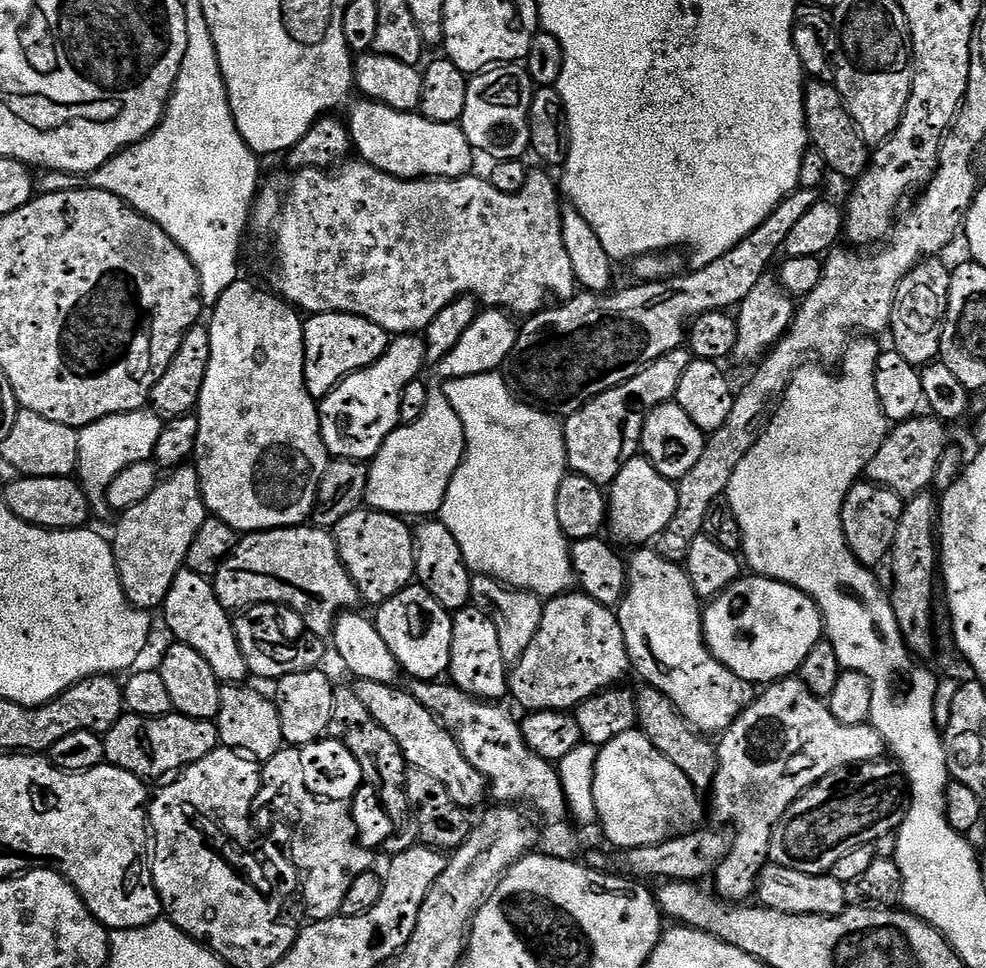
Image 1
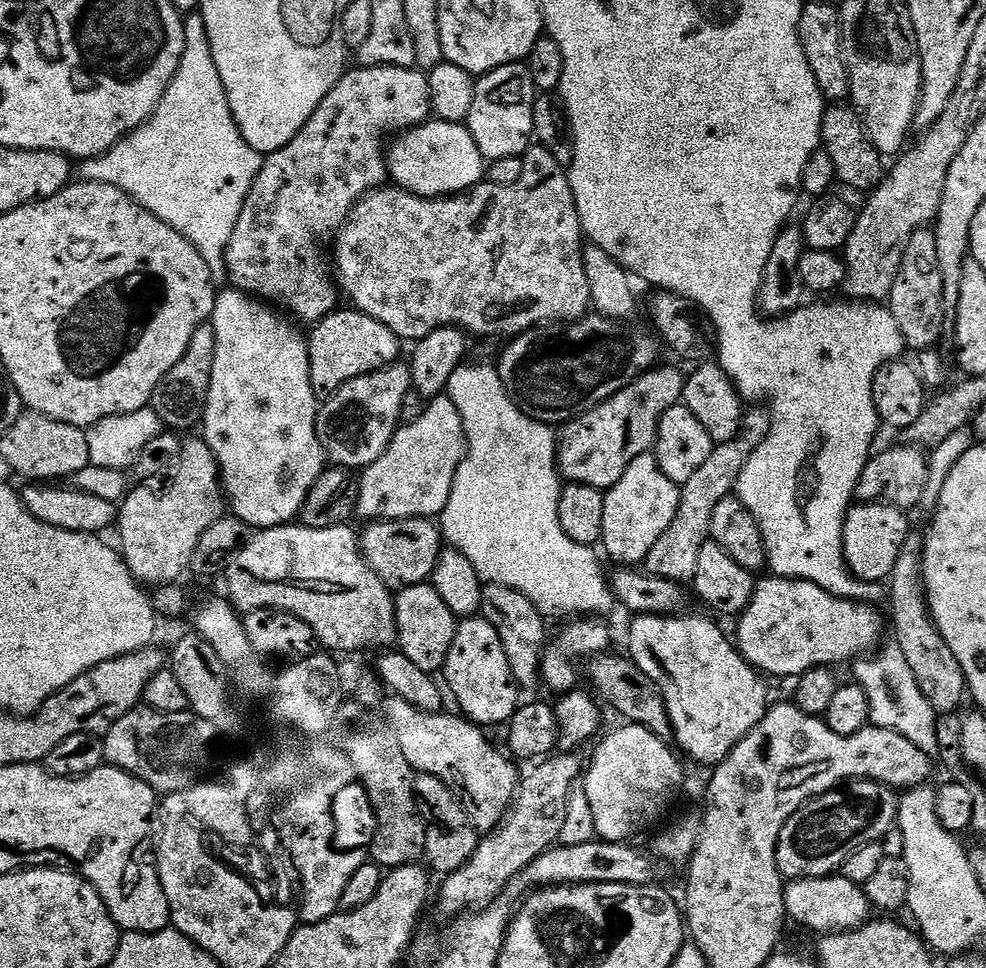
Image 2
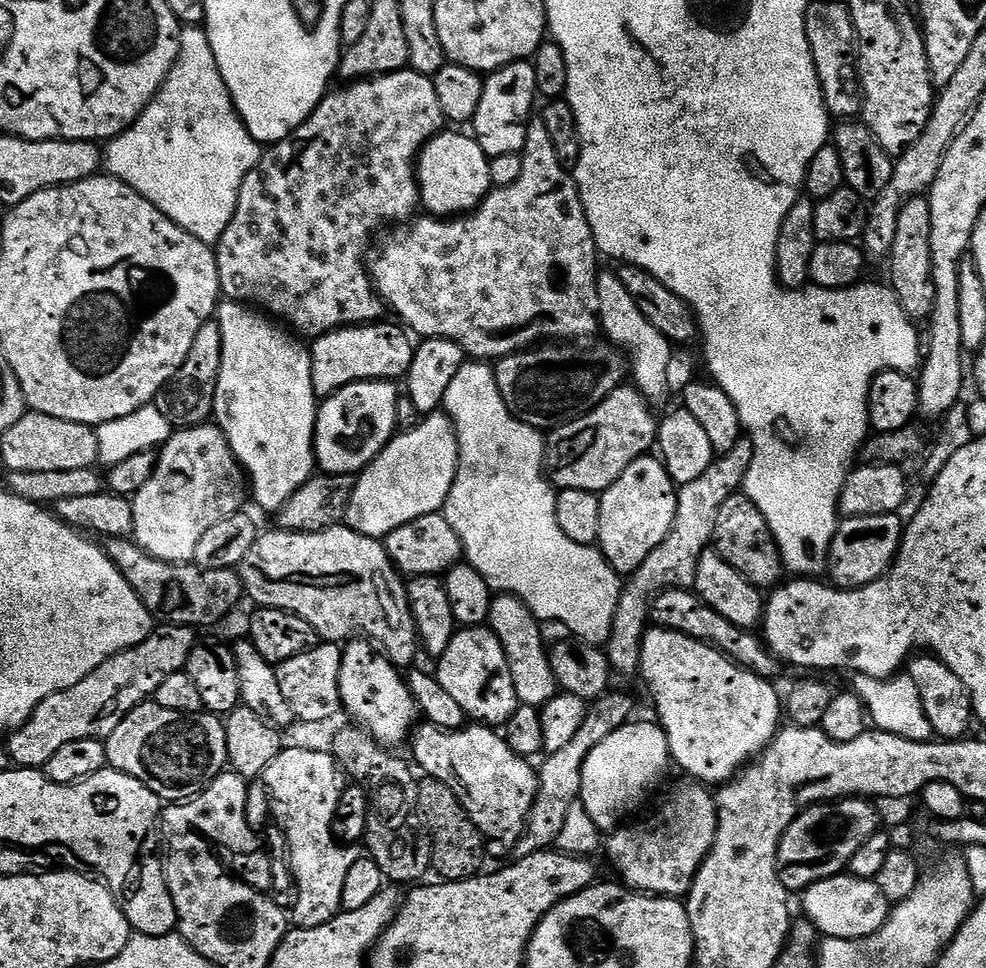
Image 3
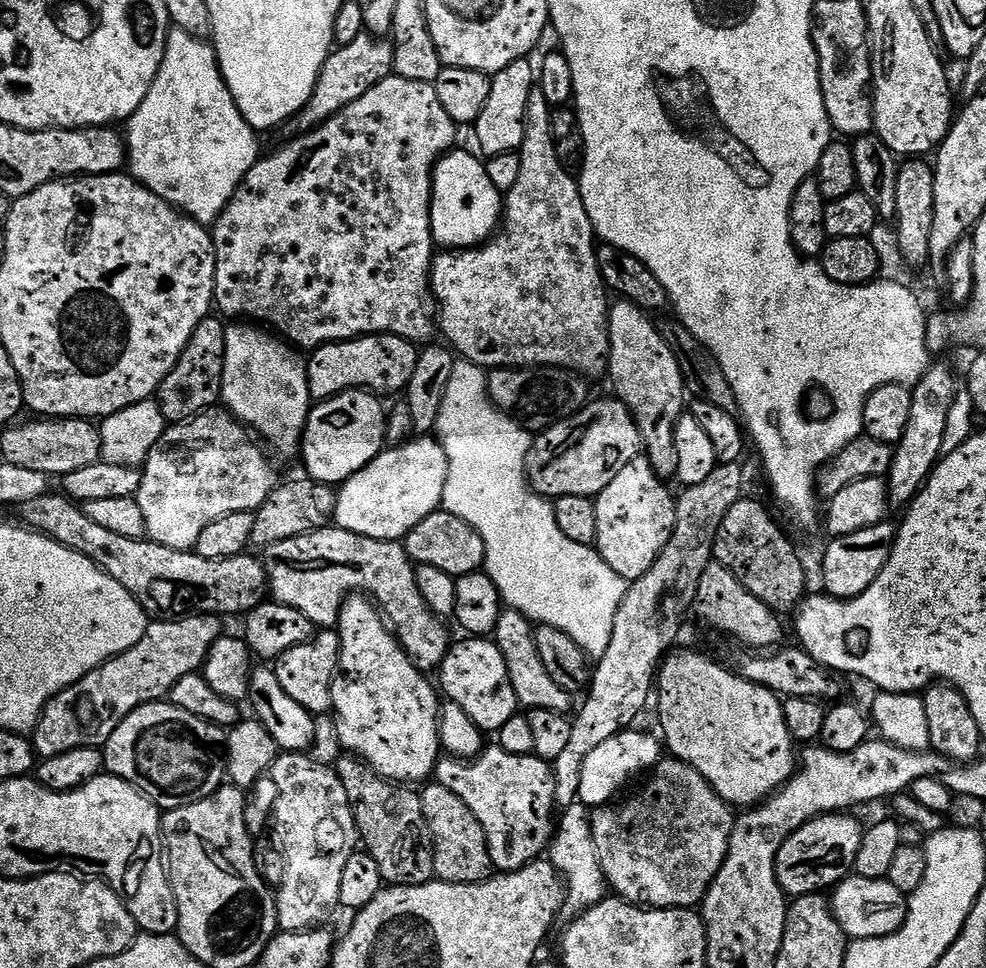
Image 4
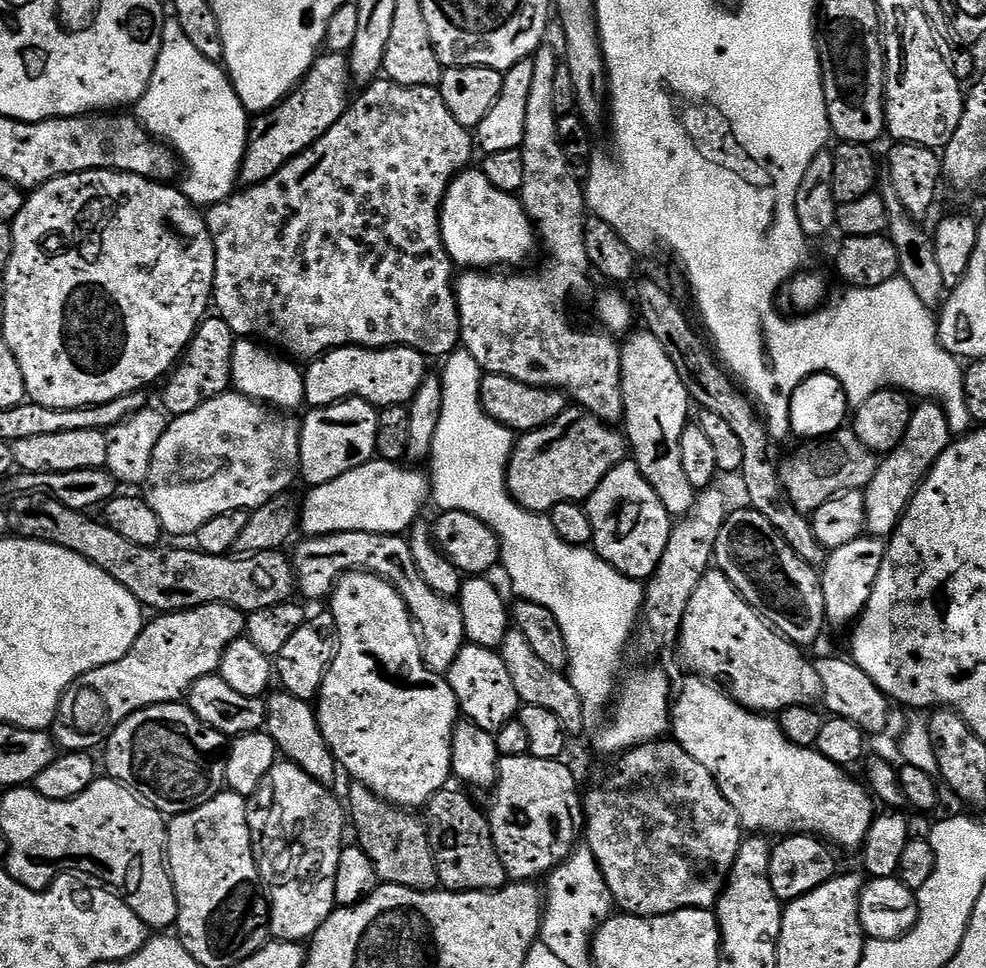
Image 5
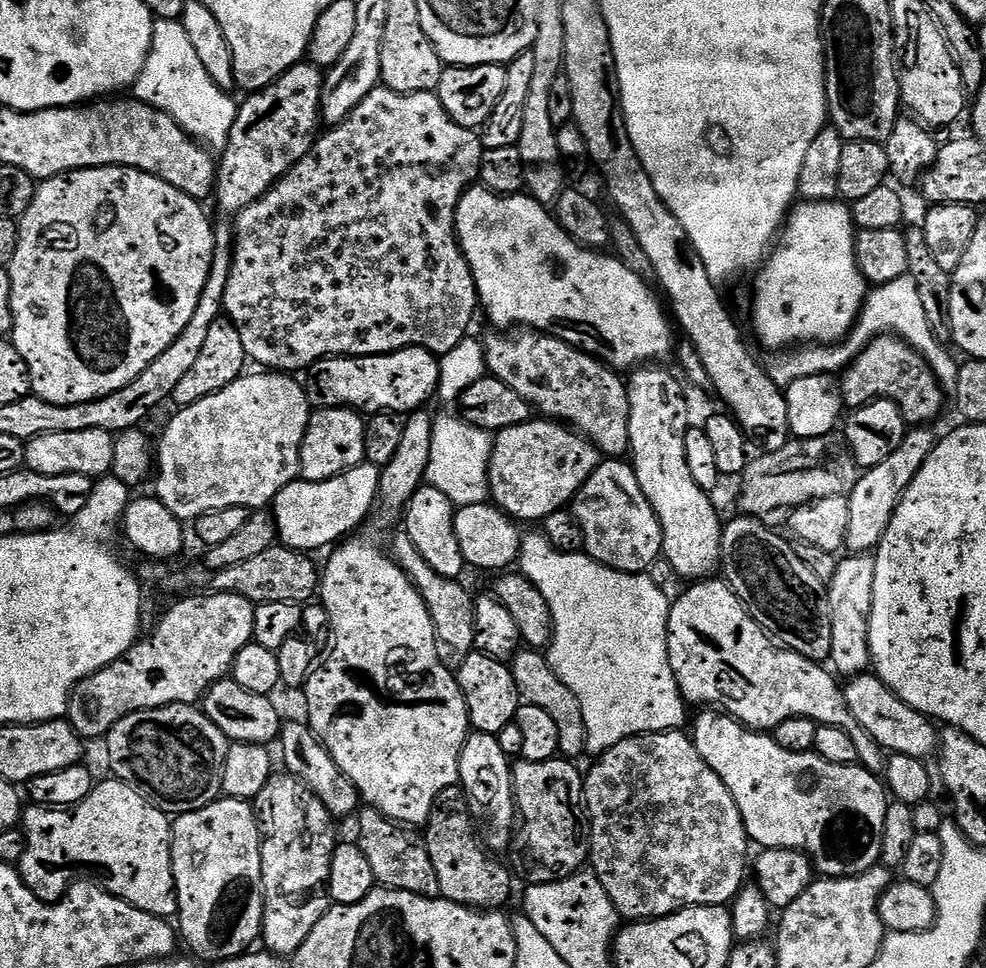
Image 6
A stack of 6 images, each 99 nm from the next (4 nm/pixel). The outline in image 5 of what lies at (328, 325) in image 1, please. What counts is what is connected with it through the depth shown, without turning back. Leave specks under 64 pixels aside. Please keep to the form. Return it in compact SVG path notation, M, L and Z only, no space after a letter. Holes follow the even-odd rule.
M333 348L332 351L317 356L303 369L304 404L309 409L325 408L340 400L365 400L383 410L403 404L411 404L414 394L422 386L424 377L429 375L426 357L413 348Z

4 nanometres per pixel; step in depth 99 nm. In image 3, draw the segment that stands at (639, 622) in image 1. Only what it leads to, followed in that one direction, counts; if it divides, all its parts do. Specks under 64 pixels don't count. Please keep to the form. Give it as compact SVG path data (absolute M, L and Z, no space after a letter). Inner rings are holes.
M649 627L644 633L640 647L639 675L644 675L652 700L656 703L656 716L668 739L668 754L673 765L676 764L691 779L705 786L723 786L737 775L753 758L767 748L776 736L782 721L782 696L776 693L771 679L755 676L739 664L729 660L724 653L695 640L686 634L671 632L665 628Z

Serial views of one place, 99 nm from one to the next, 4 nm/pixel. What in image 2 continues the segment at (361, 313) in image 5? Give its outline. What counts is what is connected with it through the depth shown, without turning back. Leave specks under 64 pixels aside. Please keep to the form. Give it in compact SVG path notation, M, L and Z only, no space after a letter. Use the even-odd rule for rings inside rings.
M378 66L377 68L349 67L334 86L334 90L330 90L330 94L326 94L326 98L322 98L318 110L314 110L314 114L308 119L306 126L302 126L300 133L289 144L278 149L277 152L270 152L264 156L264 164L260 167L259 174L256 175L254 182L250 186L250 194L246 194L242 214L238 214L238 222L234 222L234 234L230 234L230 242L224 251L226 280L232 283L229 285L235 291L247 292L249 296L254 296L257 300L267 302L269 305L283 310L289 317L297 316L297 318L292 318L299 321L301 325L315 326L321 320L326 319L331 312L337 311L336 296L338 297L338 288L330 275L330 260L329 257L328 260L324 257L323 244L327 240L329 243L335 237L340 227L348 221L348 216L354 210L356 203L367 192L373 192L375 188L385 187L389 183L388 157L386 155L386 139L384 140L384 135L387 132L399 134L408 131L409 128L416 128L419 124L427 124L431 116L430 86L425 73L416 68L399 68L398 66Z

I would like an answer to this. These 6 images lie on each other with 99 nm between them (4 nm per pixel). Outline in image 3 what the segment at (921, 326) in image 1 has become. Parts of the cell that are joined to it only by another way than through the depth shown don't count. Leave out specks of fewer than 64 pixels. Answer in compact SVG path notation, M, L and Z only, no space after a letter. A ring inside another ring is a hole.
M927 195L910 198L898 214L898 226L894 226L894 246L890 253L892 281L890 287L896 293L902 310L913 322L927 321L934 310L934 286L932 285L932 259L930 258L930 206Z

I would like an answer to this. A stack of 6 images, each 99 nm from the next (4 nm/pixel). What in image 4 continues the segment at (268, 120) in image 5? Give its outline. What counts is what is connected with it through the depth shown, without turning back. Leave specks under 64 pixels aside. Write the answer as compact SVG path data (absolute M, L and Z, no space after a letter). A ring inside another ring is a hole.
M362 34L349 44L337 47L328 53L326 62L320 71L318 82L312 91L312 97L306 106L294 118L296 132L311 132L320 124L325 124L331 116L338 114L350 102L358 102L366 90L378 86L387 76L393 75L394 48L387 39L377 38L371 34Z

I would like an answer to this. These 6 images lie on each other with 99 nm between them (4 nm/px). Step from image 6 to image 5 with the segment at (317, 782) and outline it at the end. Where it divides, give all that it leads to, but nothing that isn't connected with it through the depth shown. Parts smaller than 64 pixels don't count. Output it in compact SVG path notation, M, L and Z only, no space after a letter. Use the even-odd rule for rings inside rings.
M276 690L267 697L266 707L268 710L266 730L270 738L274 738L279 755L285 761L306 770L306 774L310 774L310 778L314 778L319 784L335 785L338 765L336 759L332 757L328 744L324 741L320 723L316 721L313 705L307 700L291 696L288 692Z

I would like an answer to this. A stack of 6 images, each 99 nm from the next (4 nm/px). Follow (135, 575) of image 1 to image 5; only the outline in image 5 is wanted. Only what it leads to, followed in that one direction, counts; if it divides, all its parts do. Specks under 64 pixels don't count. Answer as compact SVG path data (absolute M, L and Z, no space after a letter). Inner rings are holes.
M229 390L223 392L220 396L210 398L210 402L198 406L198 410L190 410L190 414L182 414L169 419L166 434L162 434L162 439L158 442L158 446L154 446L154 458L150 462L150 474L142 488L143 499L147 500L150 510L154 510L154 514L158 514L158 522L161 529L167 535L169 532L172 536L191 537L200 529L202 522L210 522L210 518L215 518L218 514L226 514L226 510L248 512L249 510L260 508L266 502L270 502L270 498L285 495L289 491L288 487L295 480L298 480L300 471L301 421L299 419L295 420L292 416L295 415L285 414L280 410L273 410L269 405L261 404L259 400L251 400L249 396L244 396L235 390Z

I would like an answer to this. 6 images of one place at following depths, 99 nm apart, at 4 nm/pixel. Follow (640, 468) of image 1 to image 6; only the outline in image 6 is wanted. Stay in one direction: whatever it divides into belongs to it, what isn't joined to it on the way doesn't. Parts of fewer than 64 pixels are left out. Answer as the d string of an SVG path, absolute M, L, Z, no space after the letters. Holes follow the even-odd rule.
M620 458L601 459L580 487L570 511L578 526L582 526L584 552L607 568L613 568L615 572L644 574L656 559L661 559L664 546L662 526L646 494L642 494L642 486L638 486L631 463Z

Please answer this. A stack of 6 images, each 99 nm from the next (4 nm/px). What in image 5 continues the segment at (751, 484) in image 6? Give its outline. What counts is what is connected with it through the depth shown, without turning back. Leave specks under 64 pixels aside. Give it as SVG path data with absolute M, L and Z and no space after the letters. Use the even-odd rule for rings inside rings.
M851 427L839 428L832 436L825 436L819 440L805 443L800 447L804 448L798 449L793 456L786 457L784 464L782 460L778 468L782 486L786 490L790 502L794 502L794 506L799 512L814 513L818 510L818 506L835 500L838 494L842 494L846 490L867 488L876 473L877 453L870 451L866 444L858 438L858 434L852 431Z

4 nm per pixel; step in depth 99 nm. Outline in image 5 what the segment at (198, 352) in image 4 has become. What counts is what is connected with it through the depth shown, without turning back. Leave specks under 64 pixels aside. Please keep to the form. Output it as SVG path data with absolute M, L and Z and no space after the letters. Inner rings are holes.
M209 314L200 321L192 341L184 349L184 355L180 357L166 380L168 385L164 388L162 408L169 417L190 414L190 410L198 410L198 406L210 402L210 398L229 391L237 339L236 333L230 330L230 326L218 314Z

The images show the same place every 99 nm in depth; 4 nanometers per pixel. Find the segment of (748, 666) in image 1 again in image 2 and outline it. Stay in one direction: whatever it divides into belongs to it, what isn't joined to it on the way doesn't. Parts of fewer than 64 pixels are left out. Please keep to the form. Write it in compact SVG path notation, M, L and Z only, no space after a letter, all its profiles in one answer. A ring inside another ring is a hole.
M778 575L771 579L761 584L759 581L753 587L752 601L747 610L740 613L740 625L734 635L740 655L757 672L769 677L795 678L811 668L855 662L867 657L871 653L868 651L881 643L880 635L884 628L886 632L886 624L880 621L873 605L843 600L822 590L822 586L814 586L814 582L789 580Z

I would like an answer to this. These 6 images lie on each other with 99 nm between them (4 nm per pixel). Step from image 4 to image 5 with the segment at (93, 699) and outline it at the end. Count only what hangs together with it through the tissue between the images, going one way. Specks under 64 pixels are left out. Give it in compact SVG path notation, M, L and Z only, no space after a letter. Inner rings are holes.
M203 604L155 618L145 623L134 646L121 660L82 674L64 691L50 729L52 739L64 752L99 749L130 714L187 697L198 678L211 676L219 669L226 646L246 632L245 613L229 604Z

